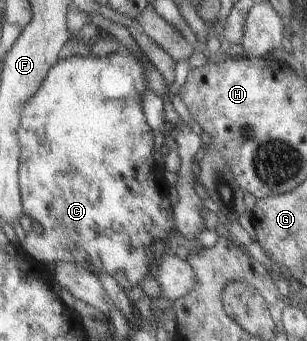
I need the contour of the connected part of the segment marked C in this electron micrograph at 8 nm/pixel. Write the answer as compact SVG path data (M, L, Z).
M120 47L115 52L103 57L72 55L58 59L47 70L35 93L28 97L27 101L24 101L20 109L19 125L16 131L16 140L19 146L17 173L22 212L31 221L41 225L41 233L45 239L43 243L37 243L37 249L33 245L23 245L18 248L39 263L71 262L91 273L106 273L125 292L136 285L141 287L145 276L151 273L148 267L152 258L149 255L151 254L155 258L157 250L168 245L167 235L177 233L172 226L172 207L165 193L167 186L162 174L163 167L152 157L153 132L145 121L140 104L140 96L142 91L146 89L143 73L145 73L145 68L139 62L139 58L133 52L126 50L125 47Z

